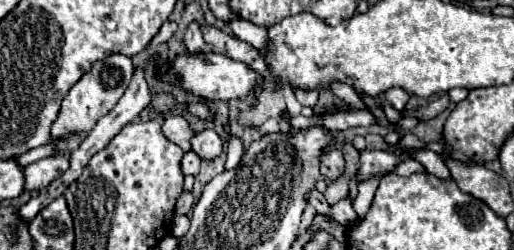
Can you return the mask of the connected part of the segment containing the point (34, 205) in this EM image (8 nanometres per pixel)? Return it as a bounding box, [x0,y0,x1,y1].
[18,68,150,222]

